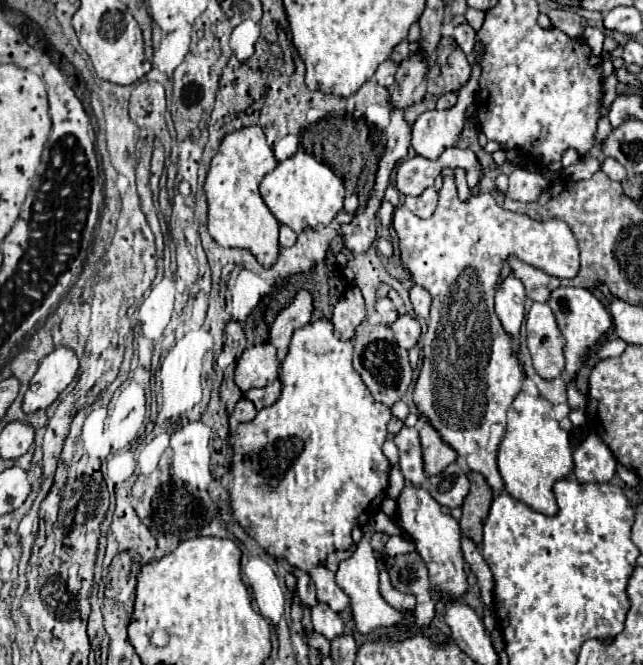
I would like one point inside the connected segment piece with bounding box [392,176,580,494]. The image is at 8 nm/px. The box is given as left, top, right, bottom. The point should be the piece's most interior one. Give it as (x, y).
(470, 375)

